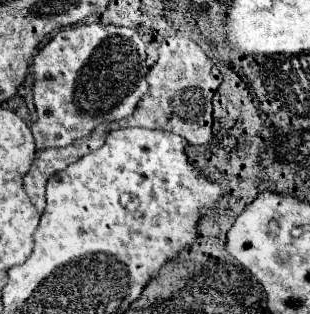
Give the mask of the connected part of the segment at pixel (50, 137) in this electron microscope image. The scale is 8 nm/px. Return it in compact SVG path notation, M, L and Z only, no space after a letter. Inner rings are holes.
M91 22L59 30L53 40L33 56L33 104L37 120L31 124L31 132L37 150L69 146L73 140L89 136L99 124L133 114L141 96L147 92L147 72L149 66L145 64L145 44L131 28Z

